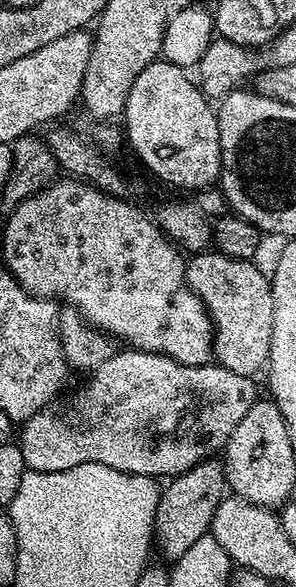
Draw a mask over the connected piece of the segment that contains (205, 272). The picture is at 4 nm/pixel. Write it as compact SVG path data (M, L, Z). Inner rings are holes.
M196 252L187 259L184 281L204 301L204 309L212 317L212 353L215 361L238 376L252 378L268 364L270 344L274 336L274 296L272 283L267 273L256 267L257 263L242 258L231 258L219 252Z

